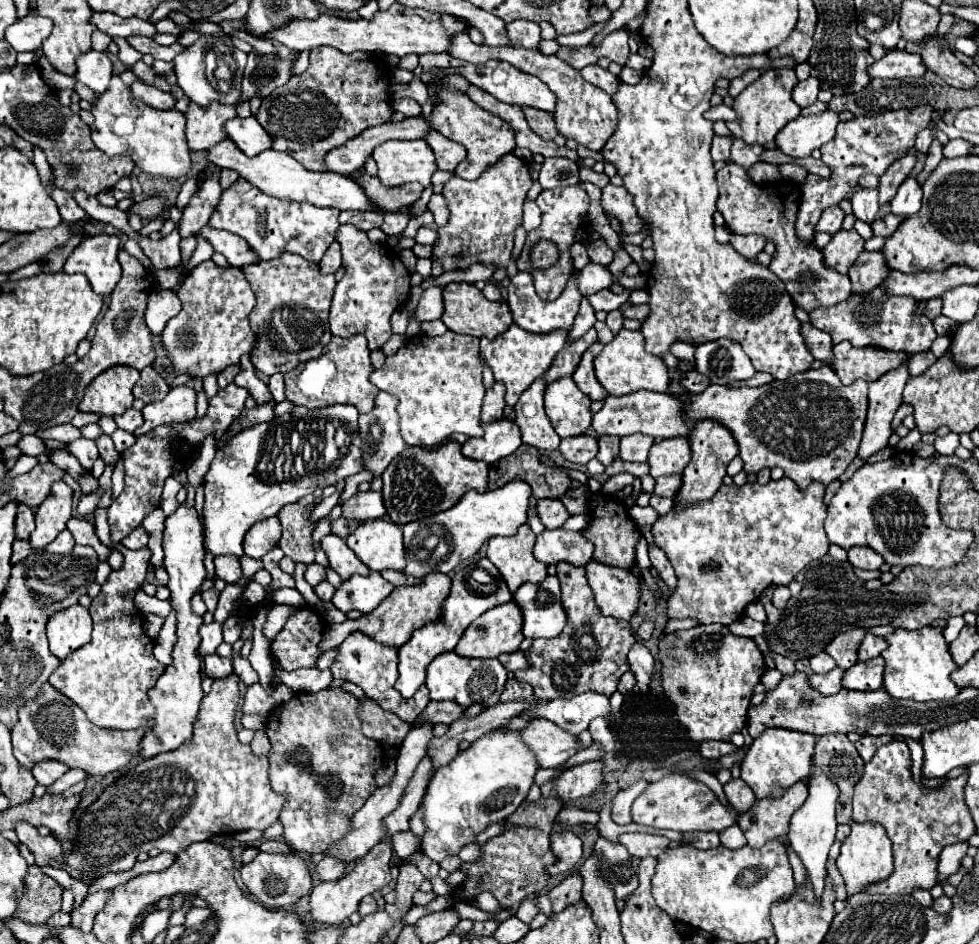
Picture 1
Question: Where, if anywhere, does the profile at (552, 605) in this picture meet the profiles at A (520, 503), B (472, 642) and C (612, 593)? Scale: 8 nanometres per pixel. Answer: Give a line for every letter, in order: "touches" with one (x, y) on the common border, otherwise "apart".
A: apart
B: touches (522, 616)
C: apart

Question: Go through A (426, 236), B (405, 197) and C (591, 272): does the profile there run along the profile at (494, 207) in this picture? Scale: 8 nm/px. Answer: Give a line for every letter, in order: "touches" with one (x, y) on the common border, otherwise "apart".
A: touches (438, 237)
B: apart
C: apart

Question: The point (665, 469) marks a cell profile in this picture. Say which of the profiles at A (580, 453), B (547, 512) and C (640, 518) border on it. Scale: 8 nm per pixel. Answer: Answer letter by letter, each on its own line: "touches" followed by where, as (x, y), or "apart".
A: apart
B: apart
C: apart

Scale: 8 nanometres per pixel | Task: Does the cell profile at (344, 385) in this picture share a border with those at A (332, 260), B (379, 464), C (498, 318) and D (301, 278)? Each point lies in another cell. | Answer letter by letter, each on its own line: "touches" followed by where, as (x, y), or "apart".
A: apart
B: touches (374, 405)
C: apart
D: touches (326, 344)

